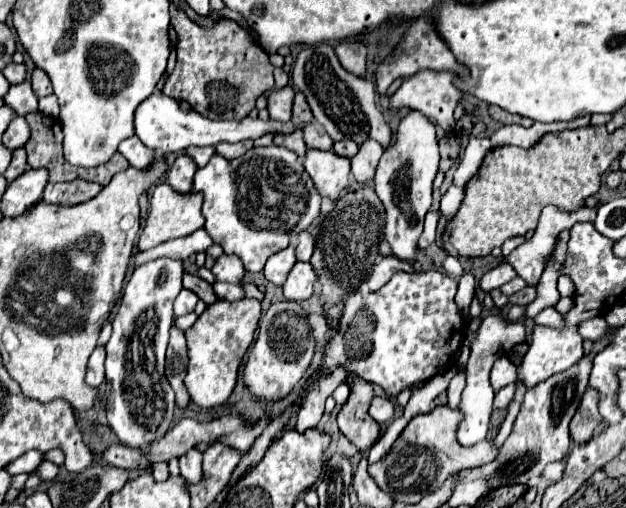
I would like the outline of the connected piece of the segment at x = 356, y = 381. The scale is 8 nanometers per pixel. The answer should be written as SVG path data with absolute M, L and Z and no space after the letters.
M350 375L350 379L352 379L352 393L338 413L338 427L340 433L348 437L360 451L366 451L380 437L380 425L368 415L368 405L374 397L372 385L354 375Z

